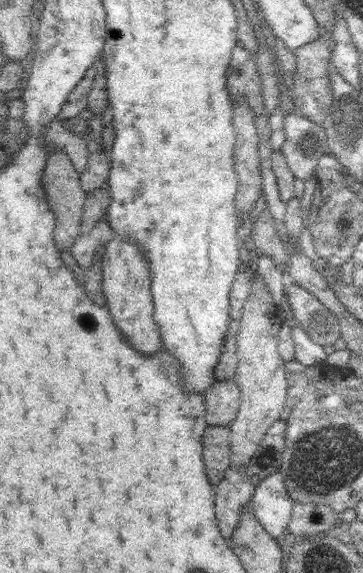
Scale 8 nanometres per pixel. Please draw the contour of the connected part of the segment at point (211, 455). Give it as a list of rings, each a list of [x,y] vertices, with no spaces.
[[[207,425],[203,433],[203,463],[205,475],[213,487],[223,479],[225,471],[231,467],[231,447],[229,429],[223,425]]]

